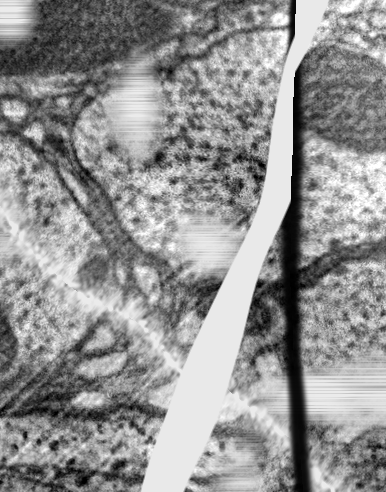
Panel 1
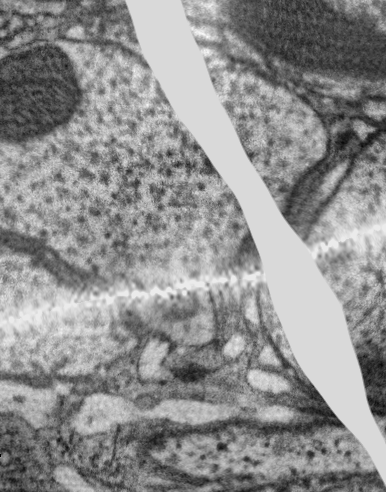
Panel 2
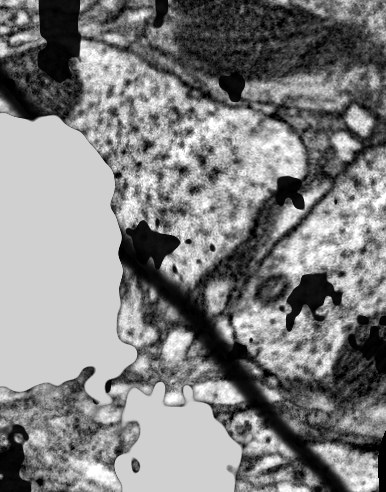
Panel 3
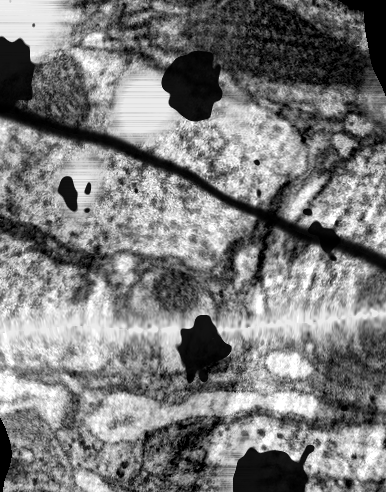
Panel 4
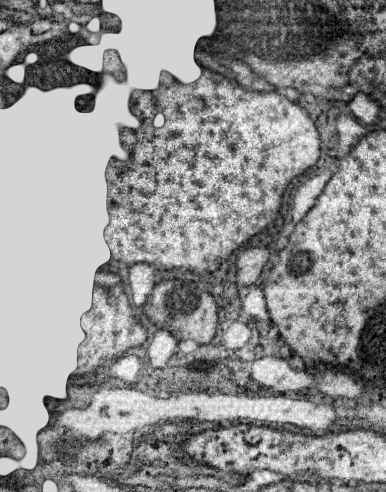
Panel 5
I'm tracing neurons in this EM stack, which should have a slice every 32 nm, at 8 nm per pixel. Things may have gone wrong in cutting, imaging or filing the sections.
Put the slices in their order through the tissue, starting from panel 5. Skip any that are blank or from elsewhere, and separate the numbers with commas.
5, 3, 4, 2, 1

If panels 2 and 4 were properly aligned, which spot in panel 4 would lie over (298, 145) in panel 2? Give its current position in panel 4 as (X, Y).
(273, 161)

